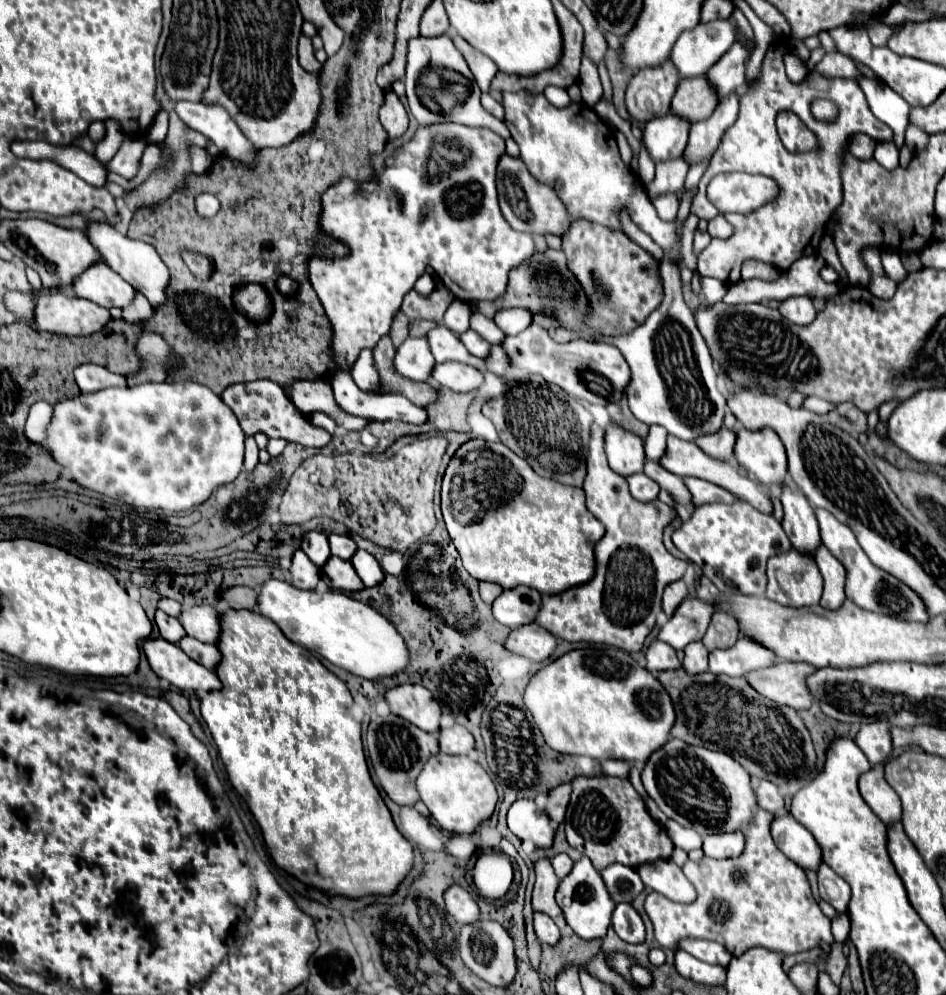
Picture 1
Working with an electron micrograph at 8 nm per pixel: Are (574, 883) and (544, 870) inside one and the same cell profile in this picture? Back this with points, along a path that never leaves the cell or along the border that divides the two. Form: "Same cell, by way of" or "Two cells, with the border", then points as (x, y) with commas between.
Two cells, with the border (561, 880), (555, 898), (558, 902), (558, 905), (561, 907), (561, 910), (564, 912), (568, 929)

